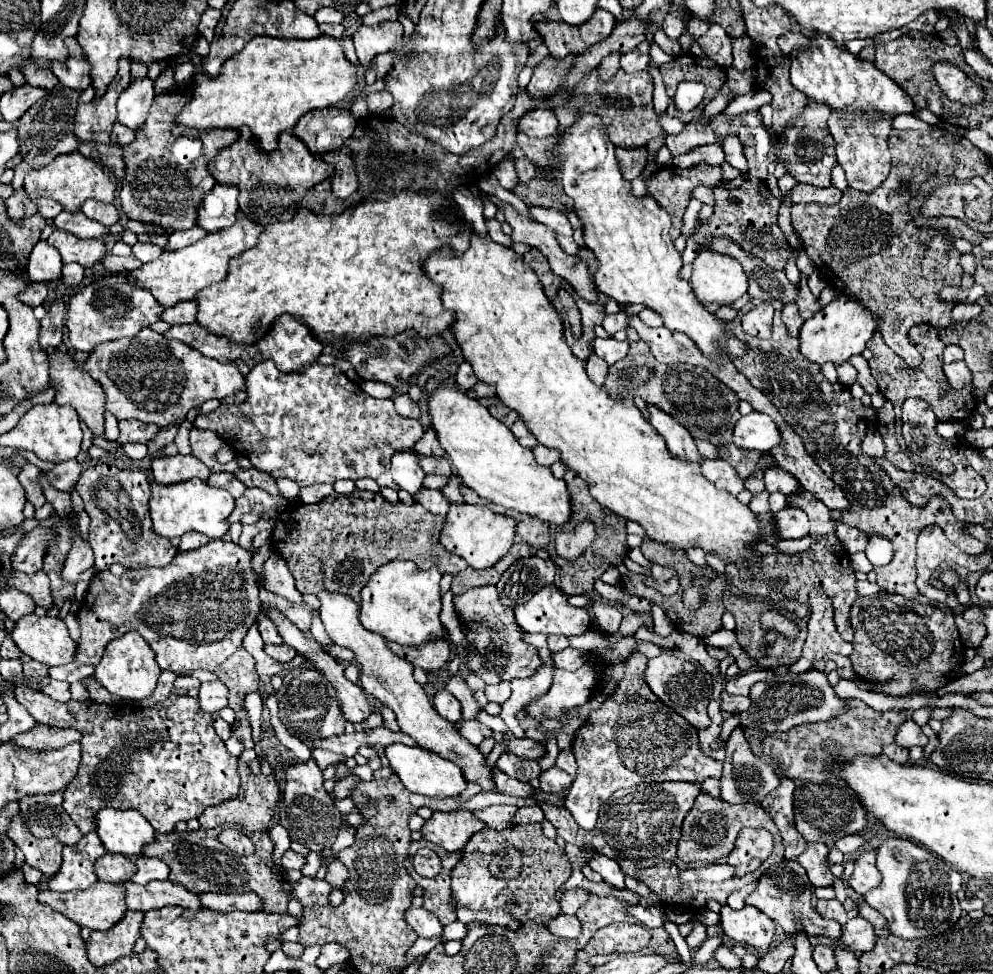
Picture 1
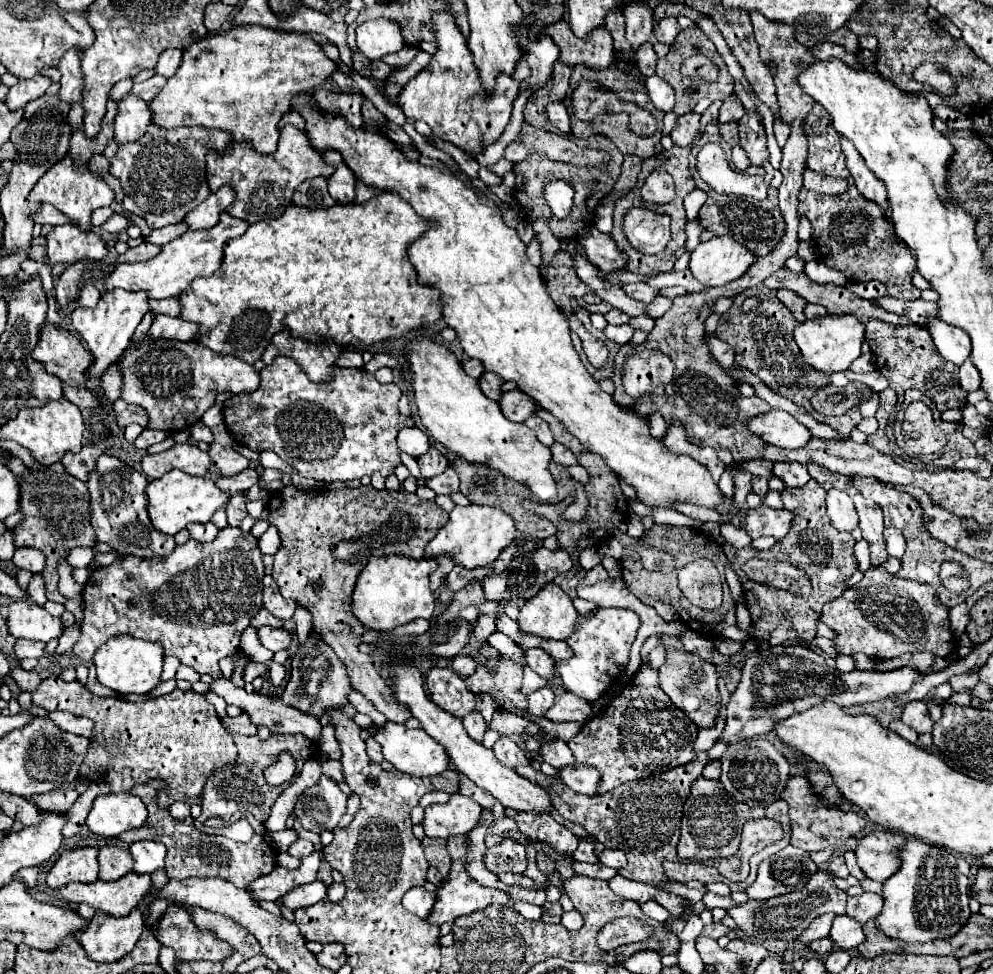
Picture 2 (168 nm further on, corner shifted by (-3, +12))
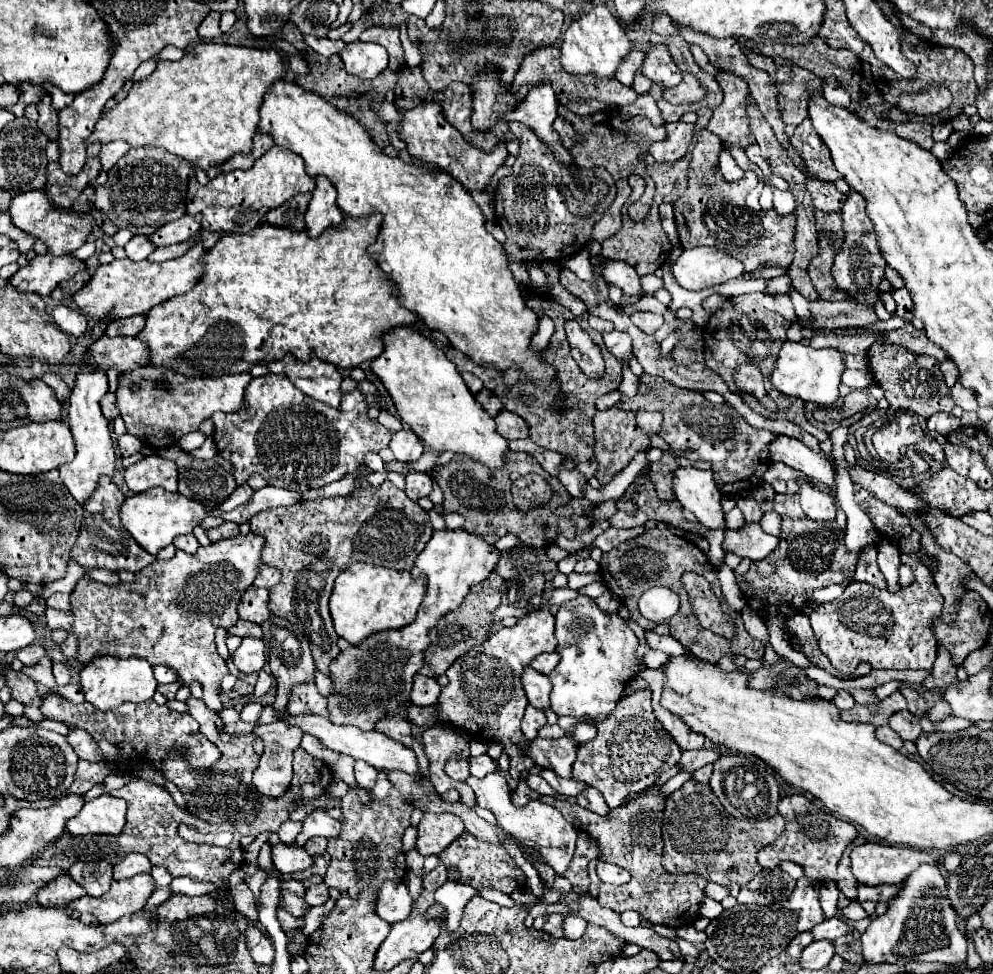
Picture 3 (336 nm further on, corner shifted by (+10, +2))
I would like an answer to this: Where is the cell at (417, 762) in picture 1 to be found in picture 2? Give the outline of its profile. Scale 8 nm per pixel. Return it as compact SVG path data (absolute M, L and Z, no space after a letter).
M387 723L383 731L375 731L375 741L381 743L385 759L399 769L401 773L407 773L411 777L431 777L441 775L449 767L449 755L445 747L435 741L431 735L427 735L423 729L405 729L397 723Z

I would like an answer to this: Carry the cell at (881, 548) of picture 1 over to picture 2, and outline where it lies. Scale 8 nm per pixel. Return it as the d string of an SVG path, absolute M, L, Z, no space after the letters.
M885 529L885 549L887 549L887 555L889 557L903 557L905 553L905 539L903 535L899 533L899 529Z

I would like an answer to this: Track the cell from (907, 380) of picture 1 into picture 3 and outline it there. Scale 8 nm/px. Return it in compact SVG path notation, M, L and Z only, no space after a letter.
M872 345L868 363L876 383L884 389L890 409L910 409L928 419L938 411L950 411L954 407L950 389L942 379L940 363L934 357L906 351L900 345Z

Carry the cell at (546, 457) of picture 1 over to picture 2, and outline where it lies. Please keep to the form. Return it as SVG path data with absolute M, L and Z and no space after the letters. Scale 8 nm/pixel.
M553 443L549 449L551 449L551 453L553 453L553 461L555 461L555 463L559 463L559 465L577 463L577 461L575 461L575 455L573 455L567 447L563 447L561 443Z

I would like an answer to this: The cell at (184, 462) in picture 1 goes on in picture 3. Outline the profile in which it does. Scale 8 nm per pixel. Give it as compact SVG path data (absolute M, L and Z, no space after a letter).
M150 455L144 457L140 463L128 467L124 471L124 481L132 493L142 493L150 487L162 487L174 493L178 483L178 469L174 461Z

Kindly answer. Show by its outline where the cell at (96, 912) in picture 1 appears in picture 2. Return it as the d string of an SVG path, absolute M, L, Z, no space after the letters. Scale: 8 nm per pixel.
M127 873L117 881L101 881L95 883L67 883L57 889L57 893L69 901L71 905L87 903L93 909L111 913L113 917L127 917L131 909L143 899L151 887L149 875Z

